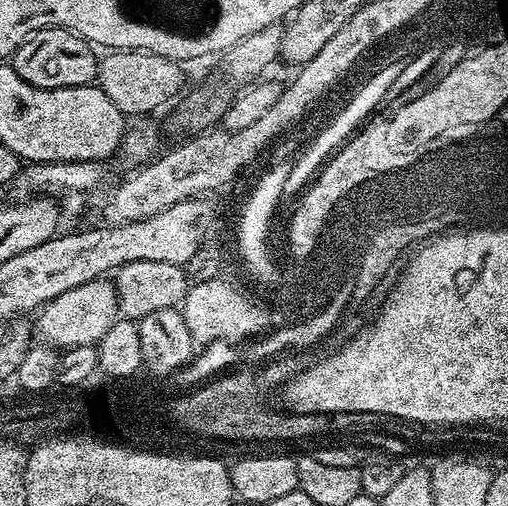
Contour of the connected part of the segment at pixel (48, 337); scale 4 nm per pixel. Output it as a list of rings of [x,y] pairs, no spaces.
[[[105,277],[92,279],[90,283],[67,289],[67,293],[46,303],[40,308],[37,317],[37,327],[41,330],[41,335],[45,338],[42,340],[46,344],[58,349],[82,347],[88,343],[96,344],[119,317],[116,286]]]

